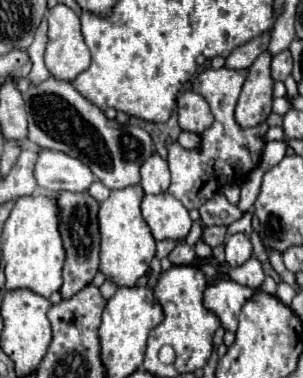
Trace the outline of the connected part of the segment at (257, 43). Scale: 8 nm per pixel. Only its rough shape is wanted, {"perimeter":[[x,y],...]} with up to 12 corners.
{"perimeter":[[270,34],[238,46],[228,58],[228,70],[246,70],[268,48]]}

